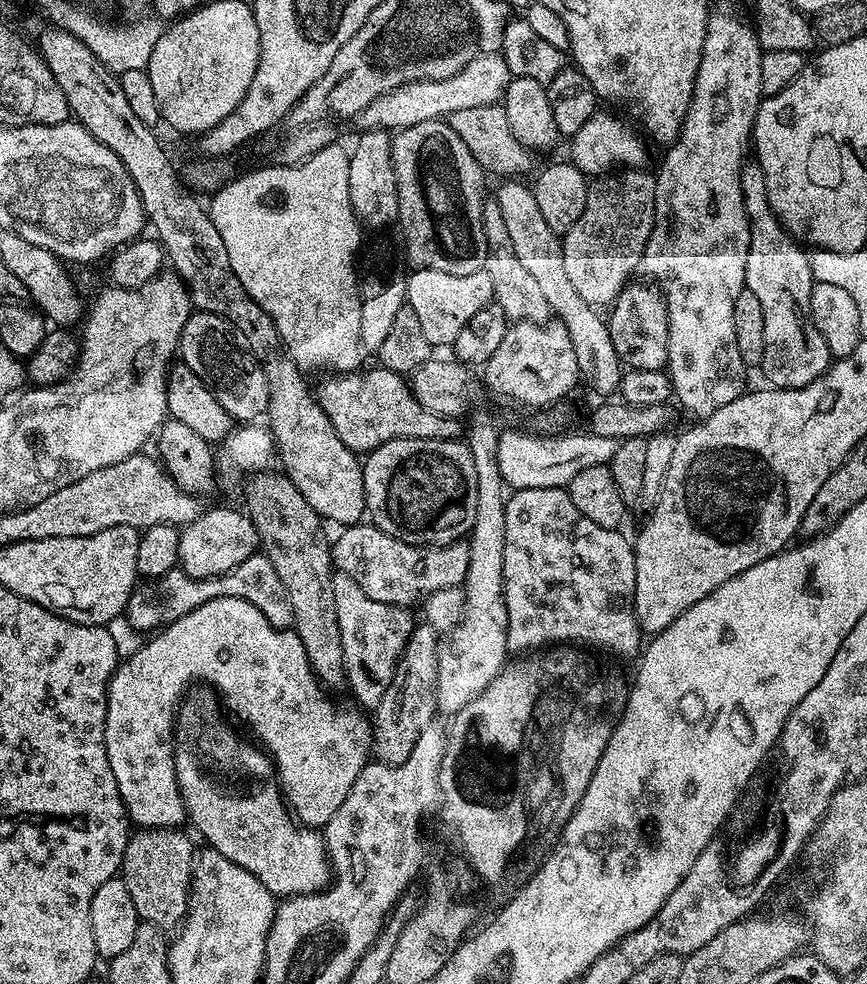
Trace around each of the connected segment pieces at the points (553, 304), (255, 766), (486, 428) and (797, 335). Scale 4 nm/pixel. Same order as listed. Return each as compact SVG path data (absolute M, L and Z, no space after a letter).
M512 178L501 183L494 199L498 202L498 210L502 210L502 219L510 233L510 243L514 245L514 251L518 253L522 266L535 278L551 315L566 326L570 342L574 342L574 358L578 358L578 370L583 383L588 383L600 398L608 396L620 387L622 365L618 358L618 350L614 350L614 342L610 342L610 330L607 319L599 316L597 309L588 304L574 290L570 277L566 275L563 262L563 246L561 237L550 226L546 226L546 218L542 218L542 210L538 210L538 202L534 198L531 187L519 179Z
M204 686L193 687L178 709L174 729L176 781L180 796L184 799L187 819L190 824L192 820L193 826L204 835L203 843L207 847L218 850L222 858L230 858L230 862L242 866L242 870L250 870L250 874L254 874L254 878L258 878L258 882L262 882L272 896L287 898L324 891L333 875L332 861L328 859L328 845L324 843L323 835L317 829L299 823L292 815L280 786L275 763L267 751L243 740L220 717L219 711L217 697Z
M480 412L472 420L472 425L467 425L466 447L474 458L474 470L478 474L478 510L474 514L474 526L466 543L470 550L470 568L466 570L466 578L462 585L464 597L464 612L460 621L444 635L440 636L438 646L438 678L436 679L436 706L441 713L455 714L463 708L482 690L494 682L494 678L505 667L509 659L508 650L508 619L506 618L506 602L504 601L504 539L506 538L506 485L502 478L502 470L498 470L498 428L492 425L492 420L486 413Z
M745 163L740 181L746 218L750 222L750 250L746 254L744 287L758 297L766 321L762 371L768 379L765 381L773 388L801 388L824 375L834 360L822 334L818 334L812 325L810 294L814 281L808 261L809 253L801 247L795 236L781 226L774 214L766 194L766 174L762 174L759 164Z

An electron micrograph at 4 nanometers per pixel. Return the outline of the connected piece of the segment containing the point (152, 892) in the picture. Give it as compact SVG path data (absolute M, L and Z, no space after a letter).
M146 828L129 835L120 872L126 882L126 890L130 890L134 910L143 923L158 926L165 934L183 924L184 917L188 915L192 865L197 855L197 849L192 849L191 838L180 828Z

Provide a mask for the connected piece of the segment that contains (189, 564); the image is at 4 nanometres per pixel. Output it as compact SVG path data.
M212 508L201 511L194 522L180 528L180 541L178 554L180 555L179 567L186 573L199 580L211 576L221 576L234 566L242 566L246 558L257 555L260 548L260 538L254 522L247 511L236 508Z

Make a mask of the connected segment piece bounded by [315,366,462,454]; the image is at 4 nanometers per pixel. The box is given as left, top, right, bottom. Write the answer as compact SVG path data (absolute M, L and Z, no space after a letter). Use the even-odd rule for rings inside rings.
M373 366L369 372L364 371L335 374L336 376L330 377L329 380L322 381L320 388L315 389L316 400L322 406L322 410L326 410L326 418L330 418L334 430L338 430L338 438L342 438L342 442L352 452L367 454L386 442L405 440L408 436L419 440L454 440L461 435L461 421L450 416L439 416L422 407L418 398L414 398L409 381L401 373L391 372L379 366Z

